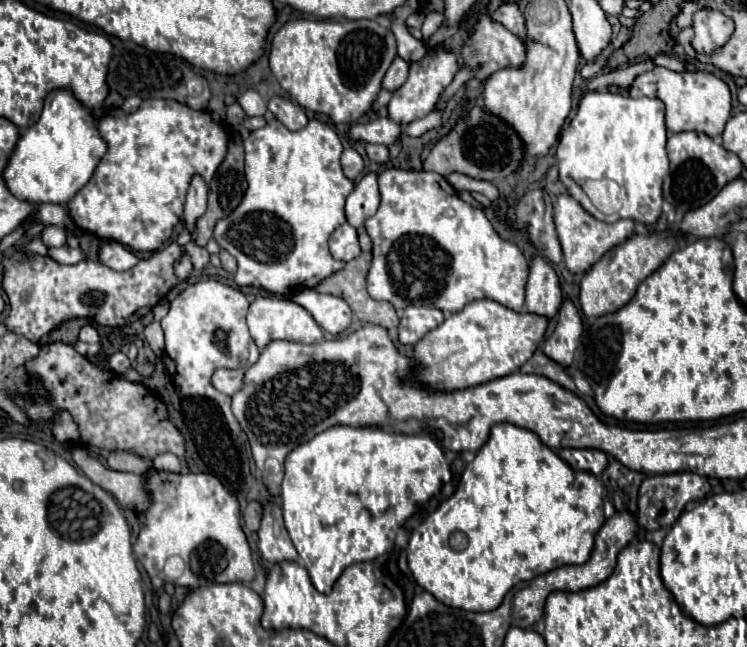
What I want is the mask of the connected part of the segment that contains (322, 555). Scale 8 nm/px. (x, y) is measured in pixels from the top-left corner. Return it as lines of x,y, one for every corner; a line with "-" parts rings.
333,425
311,441
293,449
285,459
285,479
281,489
283,521
289,537
309,571
319,593
329,593
345,567
359,561
374,561
392,552
395,535
411,513
427,503
452,479
439,435
429,431
423,435
405,435
385,431
383,427
351,427

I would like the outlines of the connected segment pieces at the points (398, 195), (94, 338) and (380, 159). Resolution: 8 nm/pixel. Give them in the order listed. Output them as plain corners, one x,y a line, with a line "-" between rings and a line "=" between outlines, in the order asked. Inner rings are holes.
387,169
379,175
379,191
381,191
381,205
377,209
377,213
373,217
369,217
365,221
365,229
373,241
373,263
367,275
367,291
373,299
377,301
387,301
391,303
397,311
409,307
409,305
429,305
429,307
439,307
443,313
457,313
461,311
467,303
477,301
477,299
493,299
513,311
521,311
523,303
525,303
525,281
527,281
527,261
523,257
523,253
519,251
519,247
511,241
505,241
497,235
497,231
493,229
493,225
489,223
489,219
485,217
485,213
481,209
473,209
471,205
467,205
465,201
459,199
457,191
447,183
445,177
435,175
435,173
427,173
427,171
405,171
405,169
=
93,325
81,327
81,331
79,331
79,341
83,341
83,343
97,343
97,341
99,341
97,329
95,329
=
367,145
367,157
375,163
385,163
389,159
389,149
385,145

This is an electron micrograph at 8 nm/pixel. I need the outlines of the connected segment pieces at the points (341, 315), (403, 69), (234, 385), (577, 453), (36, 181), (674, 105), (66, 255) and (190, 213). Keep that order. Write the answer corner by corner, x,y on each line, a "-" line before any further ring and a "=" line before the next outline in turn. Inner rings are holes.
303,289
291,299
305,307
317,325
331,335
339,335
351,325
351,309
341,297
319,293
317,289
=
397,57
395,63
391,63
391,67
387,69
387,73
383,77
383,89
387,89
387,91
399,89
405,83
407,75
409,75
409,63
403,61
401,57
=
215,369
213,377
211,377
211,383
217,391
221,391
225,395
233,395
241,387
243,371
245,369
=
561,449
559,457
571,469
589,471
593,475
601,475
601,471
607,467
607,453
599,449
=
55,89
47,95
39,121
19,137
3,177
17,199
25,199
35,205
65,205
87,183
87,179
91,179
105,151
107,143
99,135
93,111
81,105
69,89
=
655,67
655,93
665,103
665,125
671,133
697,131
709,137
721,135
727,119
731,117
731,93
729,87
709,73
675,73
665,67
=
63,245
63,247
49,247
49,255
57,261
57,263
65,263
65,265
75,265
79,261
85,259
85,253
81,249
71,249
69,245
=
195,175
195,179
191,181
191,187
187,191
187,201
185,201
185,209
183,209
183,223
189,233
195,231
197,219
205,213
205,209
207,209
207,185
199,175

